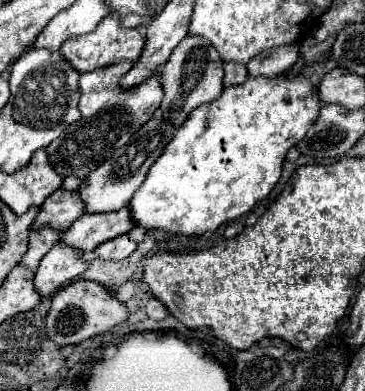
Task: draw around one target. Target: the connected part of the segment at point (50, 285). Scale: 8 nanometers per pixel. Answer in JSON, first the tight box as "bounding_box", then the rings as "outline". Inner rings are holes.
{"bounding_box":[35,243,87,297],"outline":[[[57,243],[39,263],[35,273],[35,287],[41,297],[47,297],[51,291],[57,291],[63,285],[69,285],[87,269],[83,251]]]}

